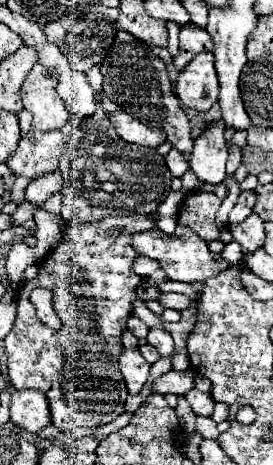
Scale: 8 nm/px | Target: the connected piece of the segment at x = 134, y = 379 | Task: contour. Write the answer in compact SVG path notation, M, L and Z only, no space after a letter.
M122 350L120 358L118 358L118 366L120 366L124 382L128 386L128 392L138 394L142 390L142 386L146 384L148 372L150 372L150 364L144 360L140 350Z

